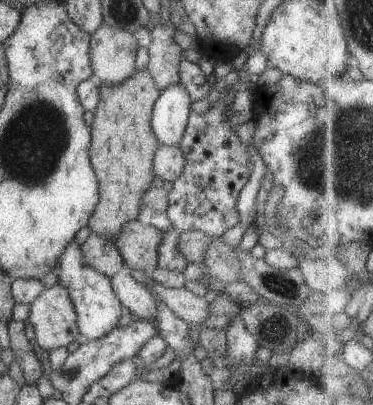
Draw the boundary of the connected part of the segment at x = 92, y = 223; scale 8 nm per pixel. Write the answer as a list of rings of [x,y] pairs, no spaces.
[[[134,70],[132,76],[124,78],[120,84],[114,84],[114,86],[106,86],[106,84],[97,82],[97,87],[99,100],[92,112],[93,120],[89,126],[90,142],[88,152],[90,164],[97,178],[98,202],[94,206],[92,216],[88,218],[86,227],[90,232],[114,241],[118,236],[118,232],[120,232],[120,228],[126,222],[138,218],[140,198],[151,187],[150,183],[154,178],[152,158],[159,144],[156,142],[152,130],[150,130],[150,118],[153,104],[159,97],[159,90],[147,70]]]

